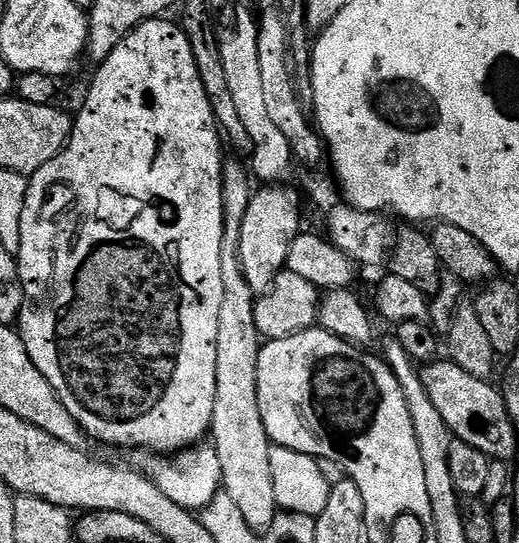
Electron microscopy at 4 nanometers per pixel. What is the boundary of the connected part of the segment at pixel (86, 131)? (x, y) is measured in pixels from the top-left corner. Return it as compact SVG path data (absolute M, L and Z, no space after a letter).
M157 17L138 25L95 70L88 96L80 112L75 112L68 144L54 161L46 161L46 165L28 179L18 256L24 290L18 330L26 345L26 353L30 353L30 361L34 361L38 373L50 381L54 393L58 393L62 405L66 405L66 411L78 421L89 440L97 439L112 447L149 447L152 453L180 453L199 444L203 440L200 438L209 434L214 417L218 313L222 309L222 173L226 162L226 156L220 152L222 132L216 126L206 89L202 89L202 77L198 77L198 65L190 41L179 22L171 23L168 17Z

